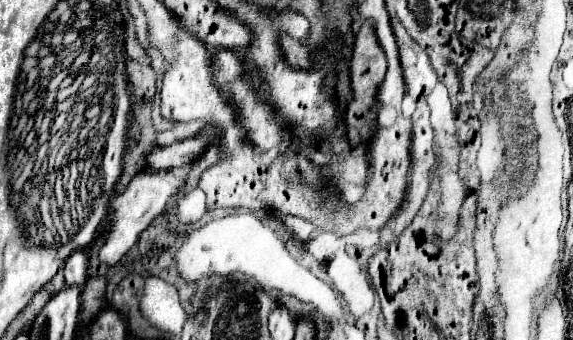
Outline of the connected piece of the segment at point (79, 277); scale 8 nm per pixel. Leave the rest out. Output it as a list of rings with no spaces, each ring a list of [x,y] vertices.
[[[74,251],[74,255],[70,255],[66,259],[64,277],[66,277],[68,285],[82,287],[82,283],[86,283],[86,279],[88,279],[88,261],[86,261],[86,255],[82,251]]]

